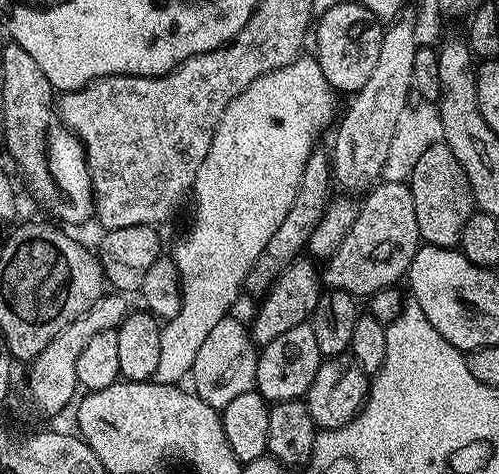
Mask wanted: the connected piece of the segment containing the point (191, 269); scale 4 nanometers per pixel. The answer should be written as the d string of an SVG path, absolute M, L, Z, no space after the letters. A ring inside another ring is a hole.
M301 55L293 63L277 71L269 71L249 83L249 87L245 87L245 91L241 91L229 107L225 107L217 123L213 143L209 143L209 155L205 155L205 163L201 163L197 171L193 190L195 222L183 245L177 246L173 252L183 284L183 302L179 314L161 328L161 356L153 378L157 383L179 385L182 377L190 374L197 351L208 338L210 328L232 312L231 304L238 299L239 292L244 292L249 271L265 251L269 239L273 239L277 227L281 227L281 219L289 215L289 207L293 207L305 163L311 150L316 148L319 132L331 120L331 124L336 120L335 97L336 90L325 79L314 56Z

